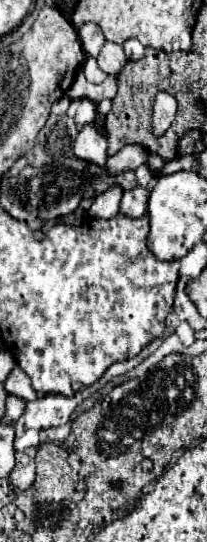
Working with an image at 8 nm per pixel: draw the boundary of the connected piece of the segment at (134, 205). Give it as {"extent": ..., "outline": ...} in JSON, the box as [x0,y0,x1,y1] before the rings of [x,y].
{"extent":[120,187,148,219],"outline":[[[144,187],[130,189],[130,193],[122,195],[122,201],[120,201],[122,215],[136,219],[136,217],[146,215],[146,209],[148,209],[148,191]]]}

